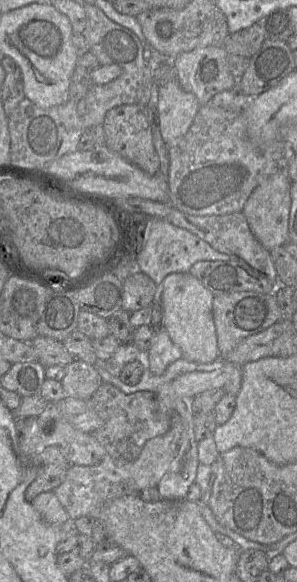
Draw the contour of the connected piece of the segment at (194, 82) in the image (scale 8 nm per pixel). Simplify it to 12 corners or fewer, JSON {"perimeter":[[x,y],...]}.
{"perimeter":[[223,46],[172,59],[200,106],[235,85]]}

